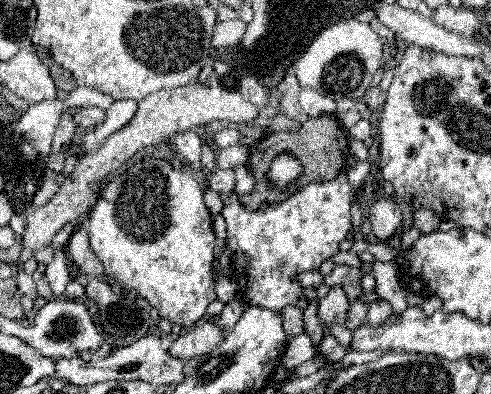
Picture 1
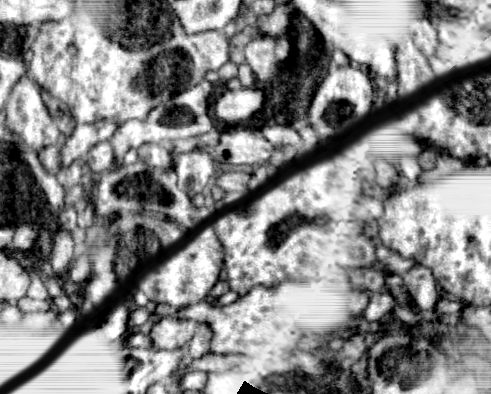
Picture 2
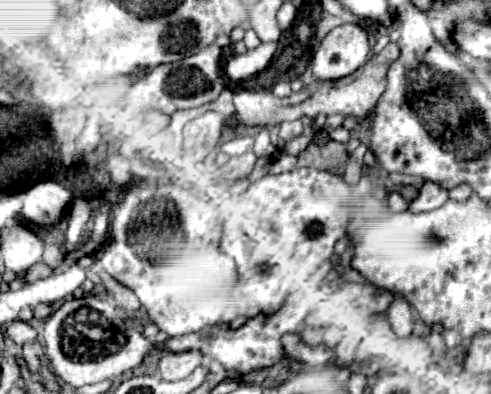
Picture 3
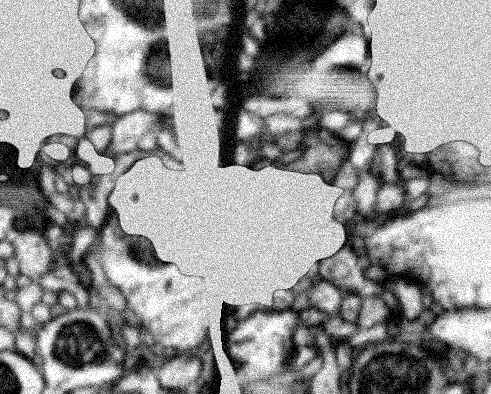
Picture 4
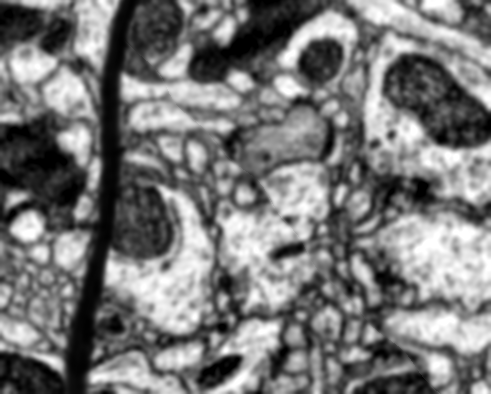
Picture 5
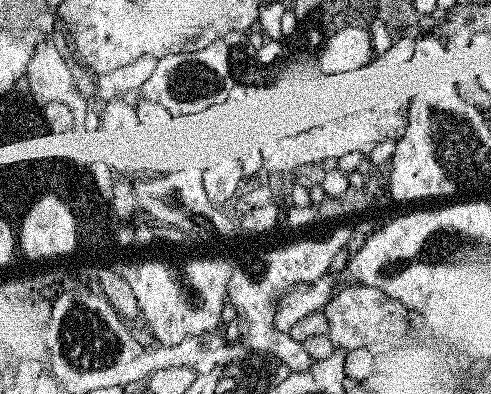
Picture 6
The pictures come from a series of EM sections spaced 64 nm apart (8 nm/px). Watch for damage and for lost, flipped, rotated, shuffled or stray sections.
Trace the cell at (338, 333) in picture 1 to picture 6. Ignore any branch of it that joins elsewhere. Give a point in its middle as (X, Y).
(316, 324)

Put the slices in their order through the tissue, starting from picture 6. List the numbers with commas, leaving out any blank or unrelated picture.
6, 3, 2, 4, 5, 1

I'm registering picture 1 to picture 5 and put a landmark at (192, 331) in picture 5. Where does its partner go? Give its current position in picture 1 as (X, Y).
(198, 322)

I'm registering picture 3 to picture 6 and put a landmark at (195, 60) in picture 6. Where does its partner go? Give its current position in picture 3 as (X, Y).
(190, 63)

